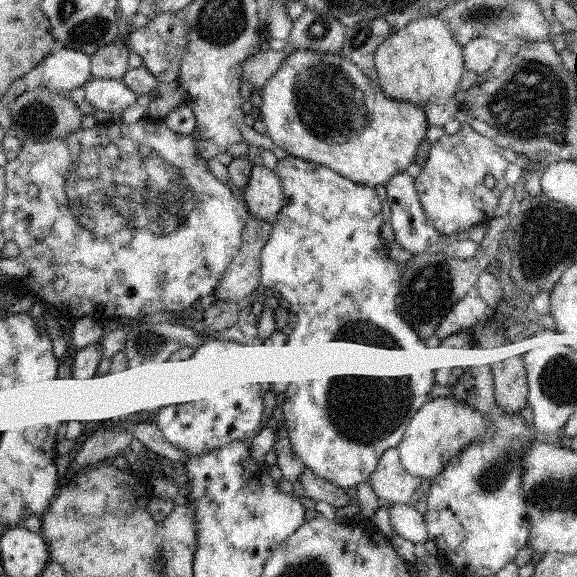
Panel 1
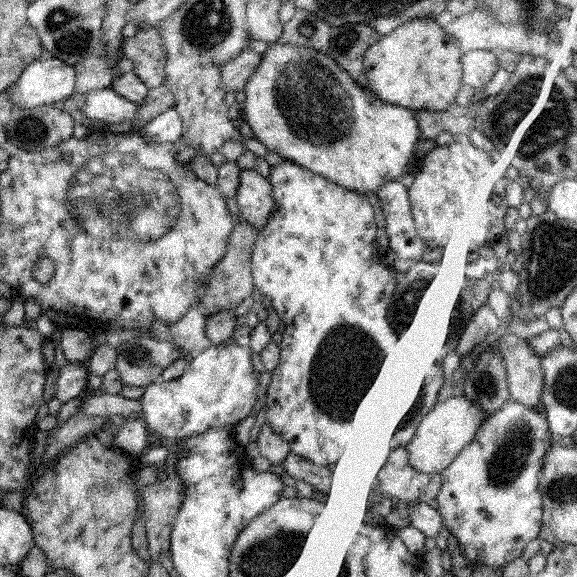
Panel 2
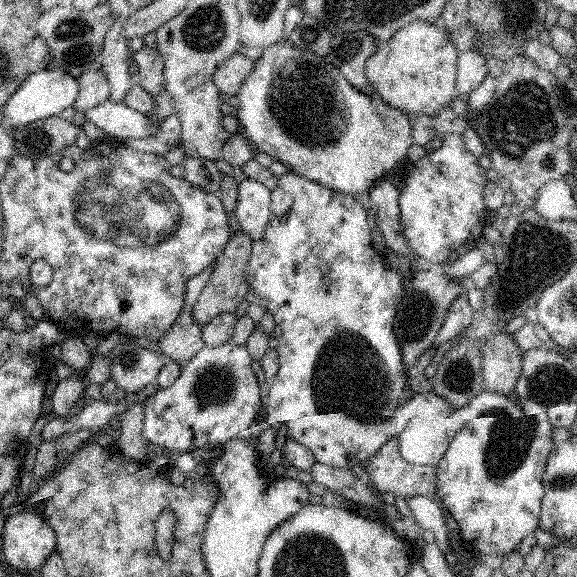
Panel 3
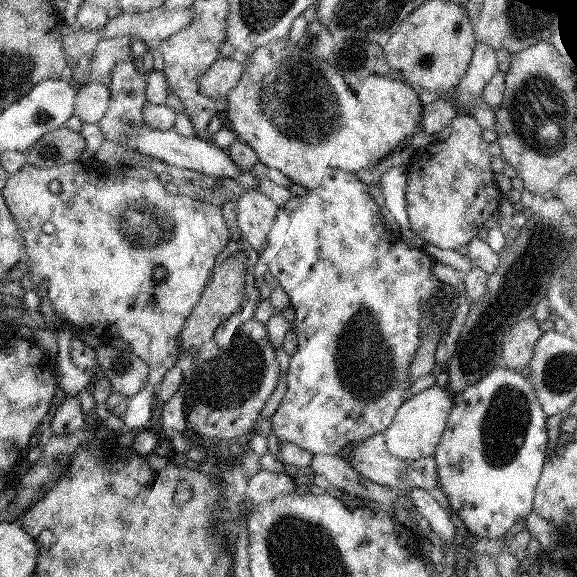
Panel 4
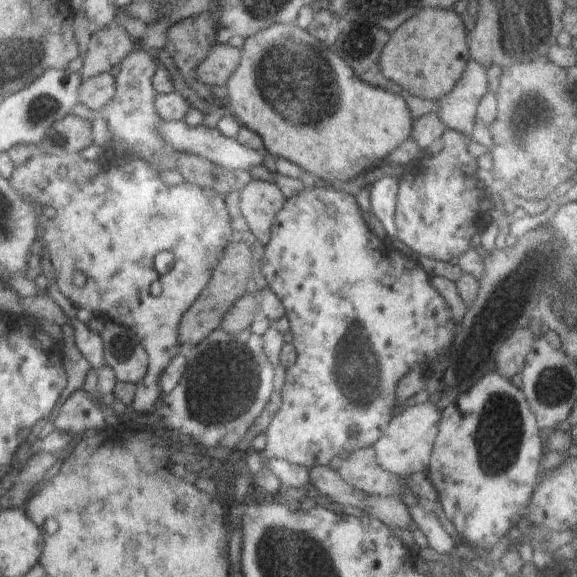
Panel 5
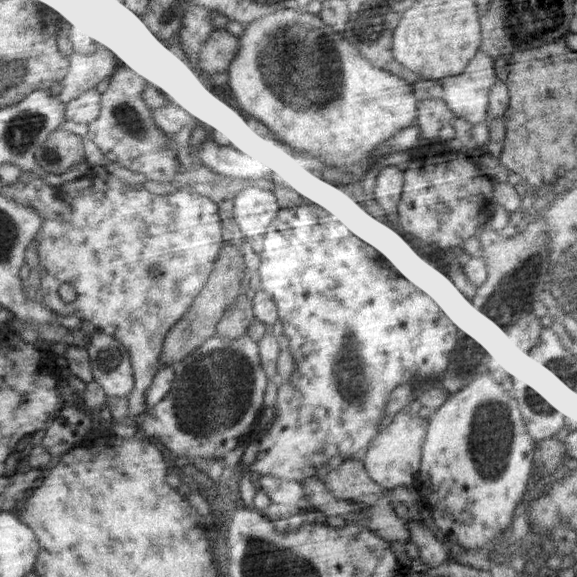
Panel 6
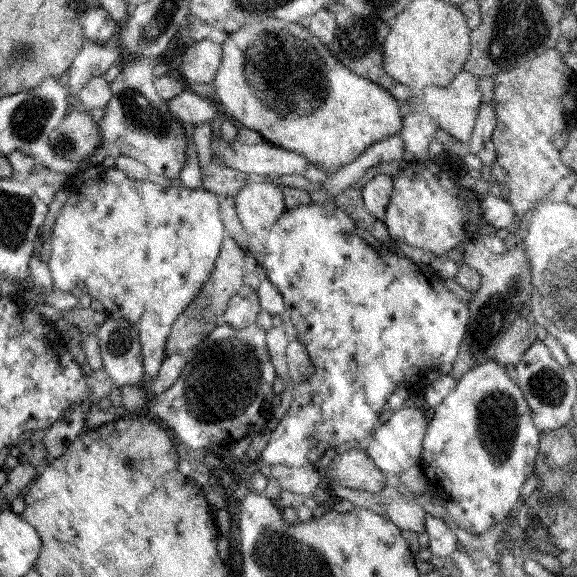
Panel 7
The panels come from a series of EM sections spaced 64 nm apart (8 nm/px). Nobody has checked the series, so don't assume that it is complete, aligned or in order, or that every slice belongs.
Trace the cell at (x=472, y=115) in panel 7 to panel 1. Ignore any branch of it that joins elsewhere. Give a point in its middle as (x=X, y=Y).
(x=480, y=54)

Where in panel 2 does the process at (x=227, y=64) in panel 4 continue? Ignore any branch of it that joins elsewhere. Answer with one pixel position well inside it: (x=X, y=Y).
(x=236, y=73)

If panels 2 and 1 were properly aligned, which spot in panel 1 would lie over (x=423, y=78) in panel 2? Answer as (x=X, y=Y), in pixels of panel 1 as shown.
(x=429, y=69)

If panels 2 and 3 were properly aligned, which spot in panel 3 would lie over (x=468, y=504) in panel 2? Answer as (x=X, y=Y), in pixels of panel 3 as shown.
(x=465, y=495)

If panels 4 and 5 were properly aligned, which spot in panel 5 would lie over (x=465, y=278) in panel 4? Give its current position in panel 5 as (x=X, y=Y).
(x=459, y=290)

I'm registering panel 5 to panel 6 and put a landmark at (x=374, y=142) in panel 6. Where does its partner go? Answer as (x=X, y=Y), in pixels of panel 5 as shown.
(x=365, y=154)

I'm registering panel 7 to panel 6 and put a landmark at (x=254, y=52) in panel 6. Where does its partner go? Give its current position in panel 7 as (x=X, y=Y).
(x=246, y=63)

